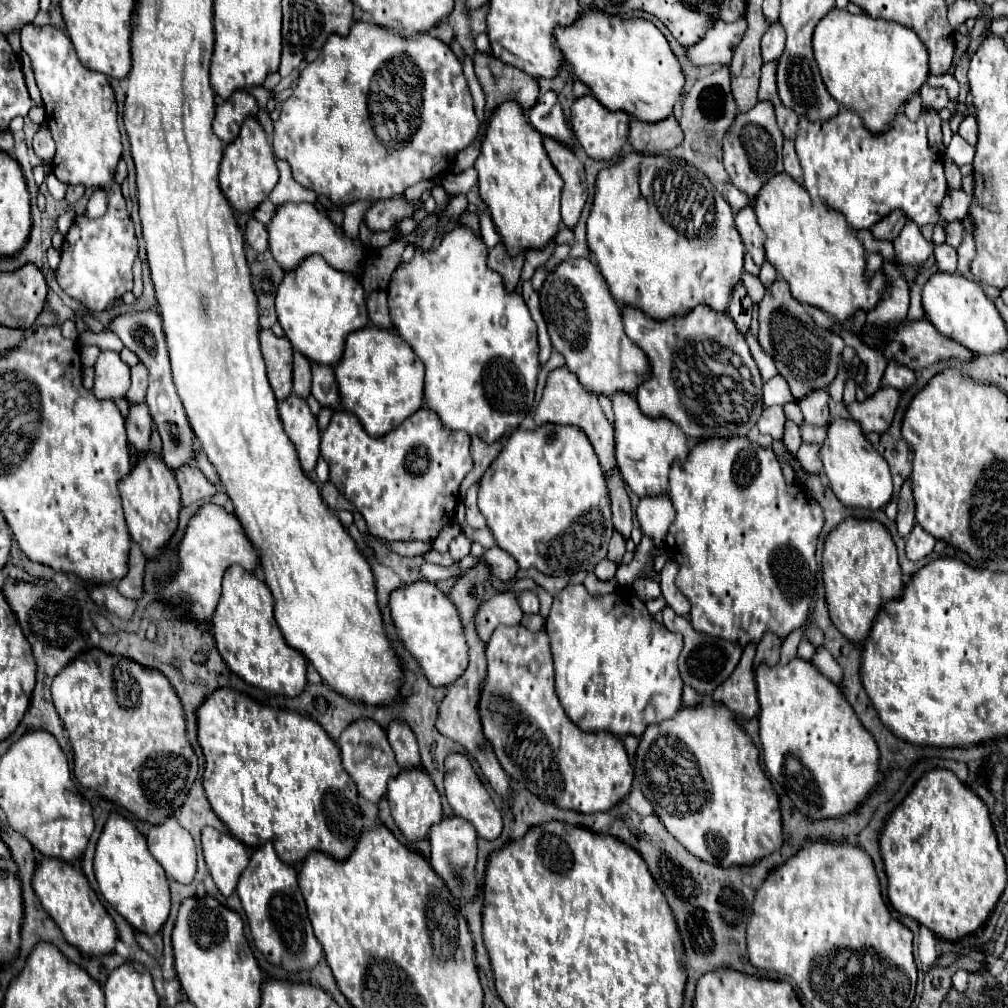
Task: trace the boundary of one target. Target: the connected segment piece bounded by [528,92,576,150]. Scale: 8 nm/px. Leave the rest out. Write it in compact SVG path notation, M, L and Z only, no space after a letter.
M546 92L538 98L536 106L528 112L528 122L542 136L552 138L552 140L556 140L556 142L574 150L576 140L572 138L572 134L568 130L566 118L562 114L562 108L560 108L554 92Z

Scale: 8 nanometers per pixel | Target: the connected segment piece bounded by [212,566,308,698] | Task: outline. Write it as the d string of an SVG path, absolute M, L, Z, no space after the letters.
M232 566L224 576L224 590L212 618L214 640L228 668L244 682L278 696L298 696L306 686L308 662L290 648L274 620L274 598L268 586L252 572Z

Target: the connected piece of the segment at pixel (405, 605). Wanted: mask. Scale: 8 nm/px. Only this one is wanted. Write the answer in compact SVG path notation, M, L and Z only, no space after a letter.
M420 580L394 590L390 596L390 614L394 618L400 640L420 662L424 676L432 686L448 686L456 682L460 674L464 674L468 662L464 626L458 616L458 608L436 584Z

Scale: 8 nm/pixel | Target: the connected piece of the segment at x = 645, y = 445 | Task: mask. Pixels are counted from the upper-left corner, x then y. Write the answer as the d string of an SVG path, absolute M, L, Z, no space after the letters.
M614 394L614 430L616 430L616 460L624 482L640 498L666 494L668 490L668 470L674 462L684 462L688 458L688 440L684 432L670 420L652 420L642 414L638 402L630 394Z

